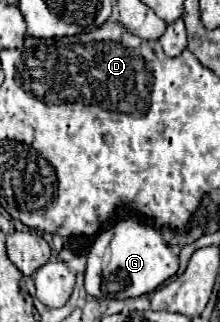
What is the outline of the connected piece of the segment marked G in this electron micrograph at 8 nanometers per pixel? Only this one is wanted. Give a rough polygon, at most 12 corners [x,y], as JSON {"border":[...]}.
{"border":[[127,216],[97,234],[85,290],[137,298],[179,260],[153,224]]}

